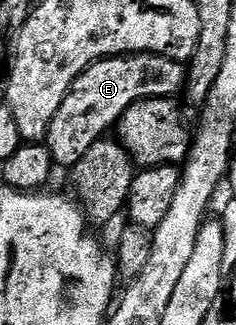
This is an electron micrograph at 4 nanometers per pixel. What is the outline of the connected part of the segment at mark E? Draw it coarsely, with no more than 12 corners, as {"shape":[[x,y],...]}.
{"shape":[[99,59],[72,85],[45,146],[73,169],[133,103],[168,99],[186,67]]}

